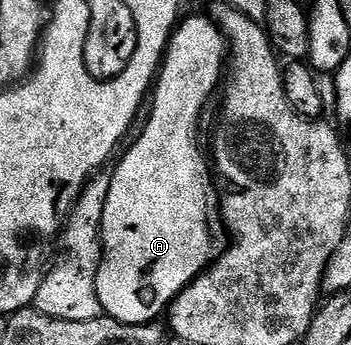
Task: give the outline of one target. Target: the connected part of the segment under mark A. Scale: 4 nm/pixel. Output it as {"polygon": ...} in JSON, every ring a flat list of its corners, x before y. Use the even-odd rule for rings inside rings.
{"polygon":[[209,16,190,17,181,22,173,30,170,43,166,46,166,51,162,59,162,64,156,78,156,86,152,91,152,101,154,106,150,109,150,118,146,121,146,126,142,129,142,134,134,141,134,146,121,154,122,162,118,165,118,170,113,170,110,179,110,190,108,191,108,203,104,203,104,219,102,220,102,262,98,265,96,275,96,295,102,304,102,312,105,316,115,317,120,323,129,325,139,325,145,321,157,321,169,310,170,305,183,293,186,288,195,281,206,269,209,269,223,253,226,252,228,244,228,234,220,212,220,193,214,190,215,178,212,176,212,165,208,160,208,153,202,150,202,141,198,138,198,128,202,125,202,112,206,109,206,104,210,101,210,96,214,92,219,92,224,81,224,66,228,61,228,42,222,36,221,29,214,24]]}

